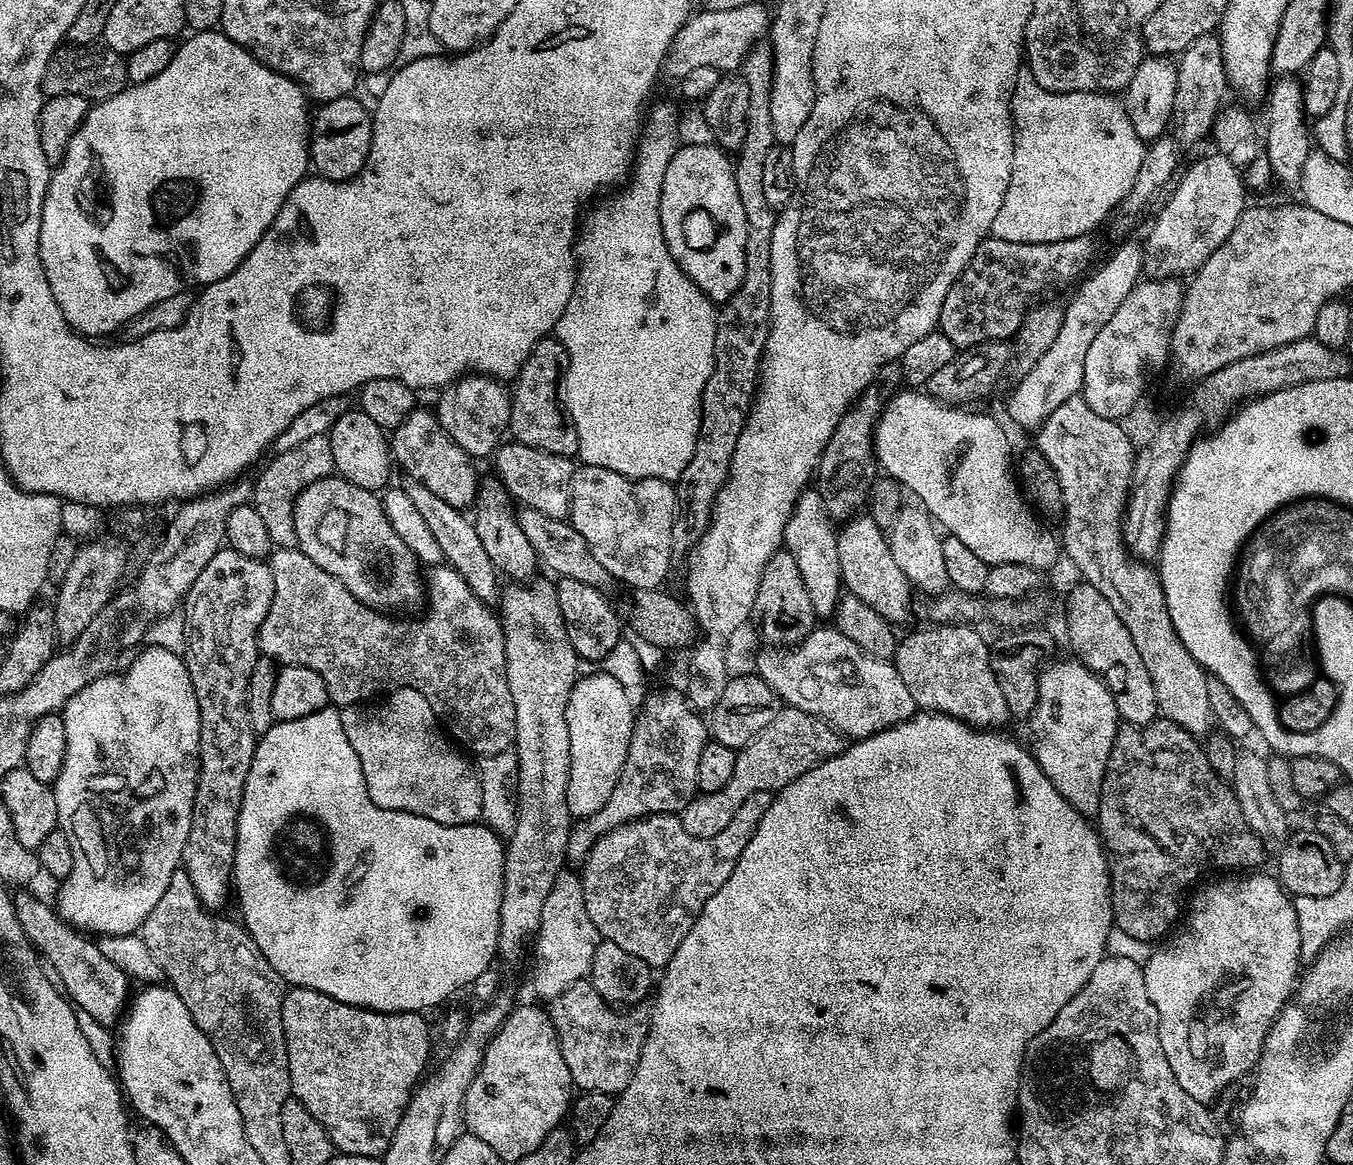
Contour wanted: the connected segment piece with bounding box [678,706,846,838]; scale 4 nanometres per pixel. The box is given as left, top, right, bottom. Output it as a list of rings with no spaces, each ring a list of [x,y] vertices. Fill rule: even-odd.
[[[781,707],[774,722],[770,722],[766,730],[759,732],[746,747],[737,751],[730,782],[726,782],[722,790],[700,792],[693,796],[692,801],[680,811],[678,815],[686,834],[694,838],[714,838],[714,834],[722,834],[722,830],[730,826],[730,818],[734,818],[738,806],[742,806],[742,802],[746,802],[750,794],[775,794],[823,760],[829,760],[843,752],[845,747],[845,737],[825,720],[819,720],[797,708]]]

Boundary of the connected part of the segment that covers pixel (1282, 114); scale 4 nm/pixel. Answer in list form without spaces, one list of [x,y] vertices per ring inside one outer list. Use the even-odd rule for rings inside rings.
[[[1280,78],[1267,89],[1268,96],[1268,129],[1262,132],[1262,150],[1272,167],[1273,177],[1284,184],[1299,185],[1302,166],[1313,151],[1314,140],[1310,135],[1310,124],[1304,110],[1304,89],[1296,78]]]

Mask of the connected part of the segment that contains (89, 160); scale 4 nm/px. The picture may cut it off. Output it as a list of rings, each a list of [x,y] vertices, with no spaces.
[[[223,31],[192,32],[189,37],[189,40],[184,45],[181,43],[177,47],[174,58],[170,58],[170,66],[166,66],[166,70],[162,70],[162,74],[150,78],[150,82],[128,84],[120,93],[93,103],[89,107],[86,118],[78,126],[74,138],[70,138],[70,146],[66,146],[66,154],[60,159],[60,163],[55,165],[52,173],[52,181],[48,184],[46,198],[42,206],[42,230],[40,231],[40,257],[42,258],[42,266],[46,270],[46,282],[50,282],[50,290],[54,294],[54,302],[58,302],[58,310],[62,310],[62,314],[73,332],[79,332],[85,338],[108,336],[111,332],[118,331],[119,328],[121,331],[134,318],[138,318],[138,314],[142,314],[142,310],[150,310],[150,306],[154,306],[154,302],[163,302],[165,298],[170,298],[173,294],[192,290],[197,286],[213,284],[222,278],[226,278],[226,274],[233,272],[246,258],[246,254],[250,254],[250,250],[254,250],[254,246],[260,241],[262,234],[266,234],[266,230],[272,225],[274,218],[278,218],[278,210],[282,210],[282,202],[286,202],[286,198],[291,194],[292,188],[298,186],[298,182],[302,182],[309,175],[310,157],[308,155],[308,141],[310,139],[310,108],[308,112],[309,101],[306,99],[304,89],[290,77],[283,76],[281,72],[270,70],[270,66],[266,66],[258,57],[247,52],[242,46],[238,46],[238,42],[234,42],[229,36],[224,35]]]

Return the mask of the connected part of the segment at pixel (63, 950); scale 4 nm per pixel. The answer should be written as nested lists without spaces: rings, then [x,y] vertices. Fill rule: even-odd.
[[[28,890],[17,891],[14,899],[18,922],[26,938],[37,953],[47,961],[50,968],[52,963],[51,971],[58,977],[59,987],[66,993],[69,1001],[85,1017],[88,1015],[90,1019],[97,1020],[100,1024],[115,1025],[125,1015],[126,1005],[130,1000],[130,991],[128,992],[130,977],[122,970],[118,970],[114,962],[106,959],[106,954],[102,954],[95,939],[81,934],[64,921],[49,901],[47,904],[46,901],[31,896]]]

